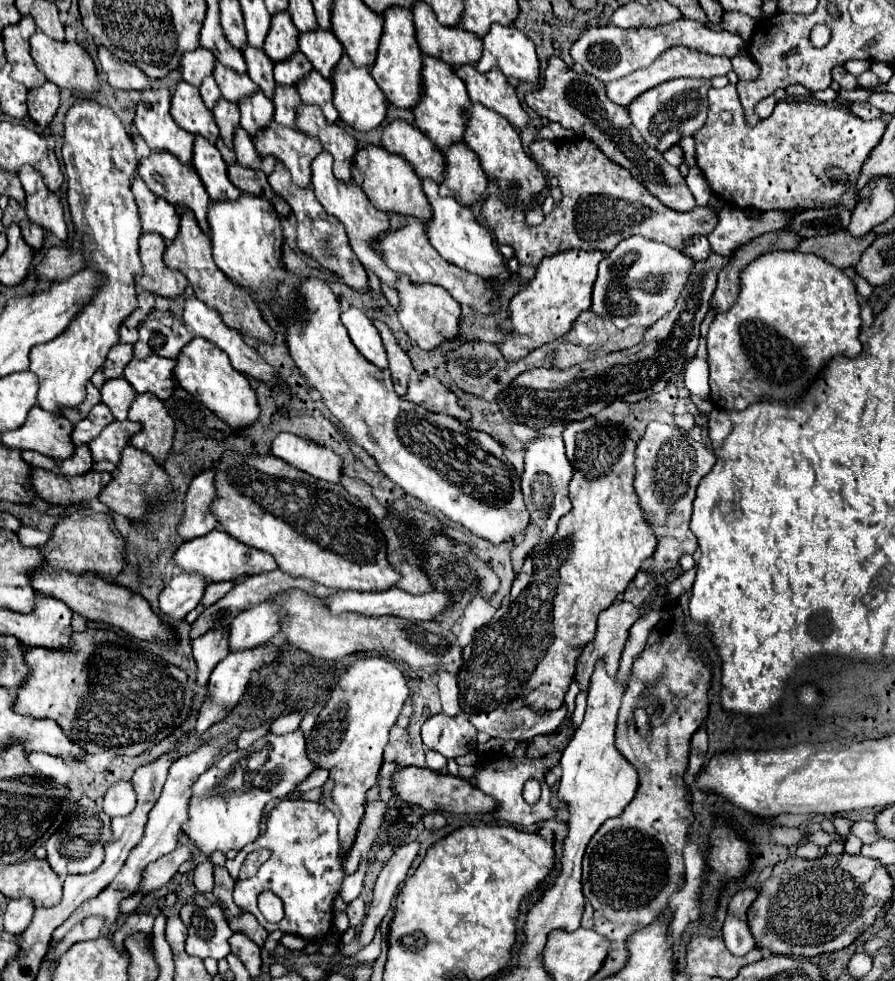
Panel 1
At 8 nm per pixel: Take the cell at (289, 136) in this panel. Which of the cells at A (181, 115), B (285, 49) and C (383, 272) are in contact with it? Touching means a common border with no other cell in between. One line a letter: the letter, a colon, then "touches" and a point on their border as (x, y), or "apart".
A: apart
B: apart
C: touches (310, 168)

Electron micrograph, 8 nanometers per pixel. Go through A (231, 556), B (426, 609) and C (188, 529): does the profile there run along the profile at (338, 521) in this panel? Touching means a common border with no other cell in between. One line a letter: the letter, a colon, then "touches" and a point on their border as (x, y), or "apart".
A: touches (249, 545)
B: touches (366, 591)
C: touches (213, 497)

